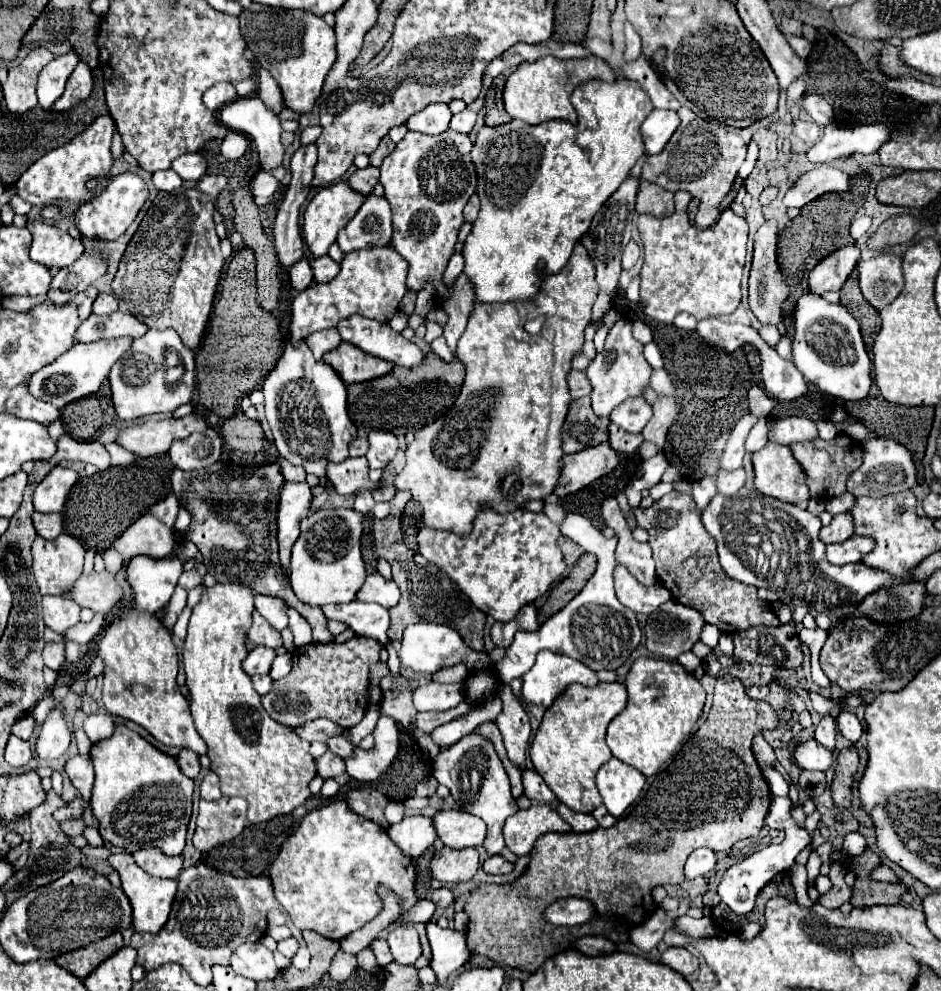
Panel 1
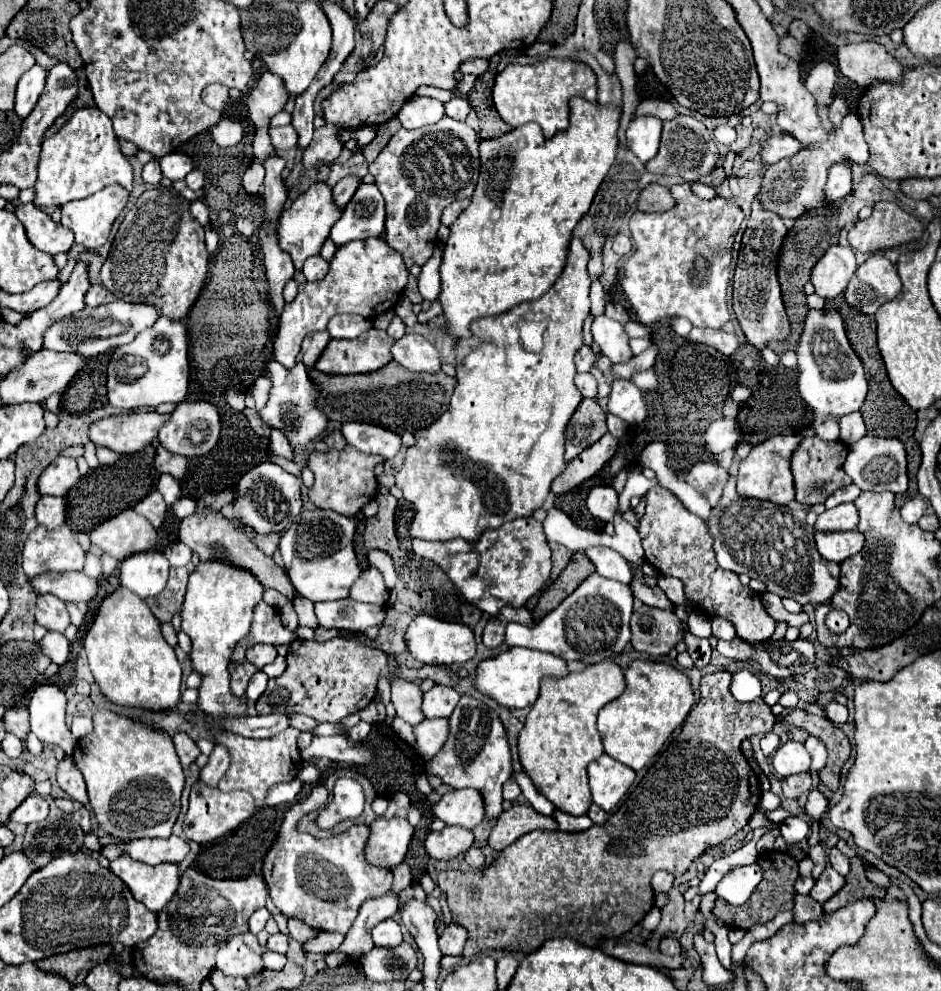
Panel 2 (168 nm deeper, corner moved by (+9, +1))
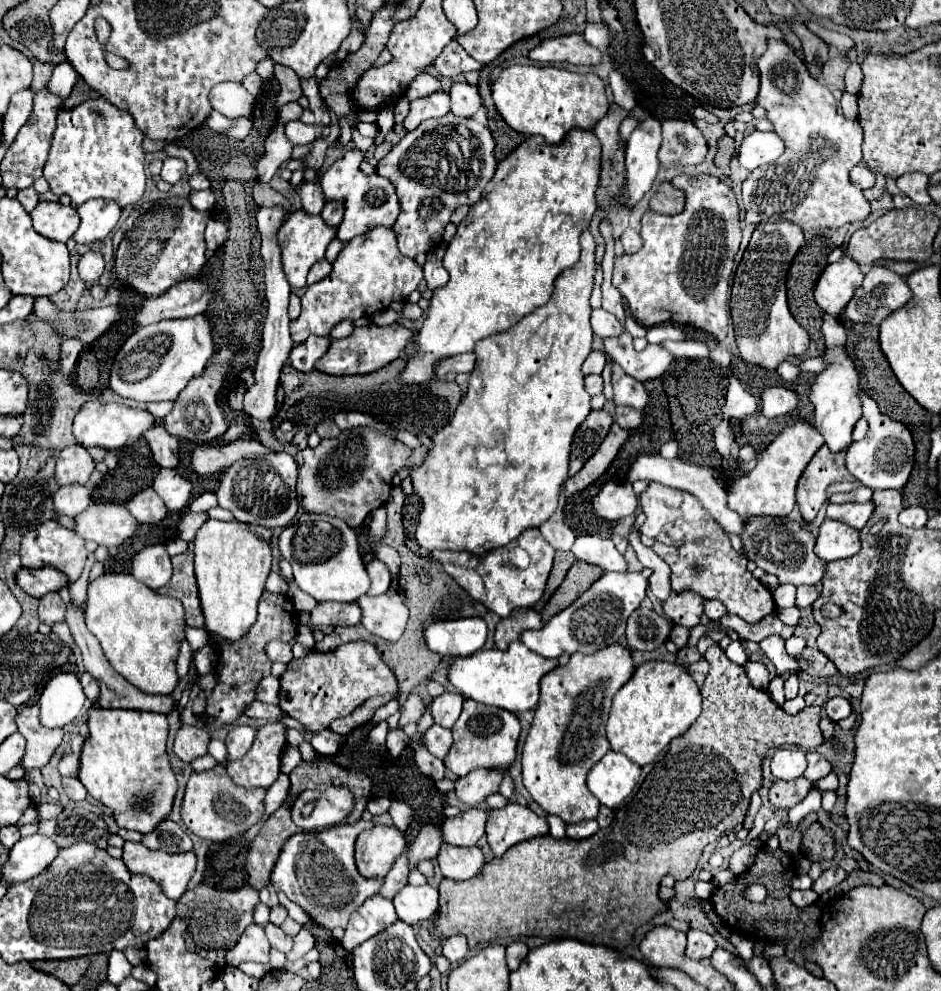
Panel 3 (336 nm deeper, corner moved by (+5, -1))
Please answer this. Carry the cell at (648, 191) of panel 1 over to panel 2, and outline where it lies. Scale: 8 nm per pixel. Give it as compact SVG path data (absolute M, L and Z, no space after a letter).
M650 183L642 189L638 199L638 211L656 213L656 211L668 211L674 205L674 197L670 195L670 189L658 183Z

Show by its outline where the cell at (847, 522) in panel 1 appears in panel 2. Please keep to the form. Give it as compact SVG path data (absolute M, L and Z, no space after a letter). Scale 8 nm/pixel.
M844 503L834 509L826 509L822 515L818 515L816 531L848 531L856 529L858 525L858 509L854 503Z

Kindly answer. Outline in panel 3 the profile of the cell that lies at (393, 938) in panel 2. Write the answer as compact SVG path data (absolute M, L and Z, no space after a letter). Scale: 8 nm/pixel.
M374 893L352 911L340 943L346 951L352 951L354 947L376 935L376 931L382 931L384 927L388 927L388 923L394 923L396 919L398 915L394 911L392 901L388 897L382 897L380 893Z

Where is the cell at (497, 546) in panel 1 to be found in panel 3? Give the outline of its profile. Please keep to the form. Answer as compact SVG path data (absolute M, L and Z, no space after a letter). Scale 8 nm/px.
M526 529L518 539L516 545L520 545L530 555L530 565L526 569L518 569L514 565L508 565L502 561L502 555L498 549L486 555L486 559L476 559L468 555L466 551L434 551L430 553L434 559L438 559L448 575L464 587L476 601L484 603L490 611L498 613L500 617L508 617L512 609L516 607L532 607L544 593L546 579L552 569L554 559L554 547L540 535L538 529Z

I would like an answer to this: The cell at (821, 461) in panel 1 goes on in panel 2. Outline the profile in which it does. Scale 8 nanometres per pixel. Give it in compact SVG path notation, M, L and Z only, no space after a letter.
M818 437L804 439L798 449L792 453L792 475L794 475L794 485L796 485L796 501L802 505L816 505L824 503L828 495L832 495L836 489L846 487L852 483L852 479L844 473L842 465L846 461L848 447L842 441L822 441Z

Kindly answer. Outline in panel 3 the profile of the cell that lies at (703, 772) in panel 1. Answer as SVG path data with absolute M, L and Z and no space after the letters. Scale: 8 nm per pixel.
M712 645L704 659L710 663L710 673L700 689L704 697L700 717L684 735L668 745L666 755L654 765L638 791L616 809L612 825L576 843L568 839L558 841L550 835L528 839L510 847L502 857L494 857L474 879L442 879L438 887L438 915L432 917L440 939L464 935L468 945L476 947L508 937L544 937L578 939L610 949L624 949L640 925L666 911L664 901L658 897L662 875L676 879L690 877L702 849L744 821L754 789L762 787L762 759L766 753L780 745L798 745L800 749L822 745L824 739L818 727L820 707L804 707L800 713L788 715L770 699L768 691L752 687L744 667L732 663L718 645Z

